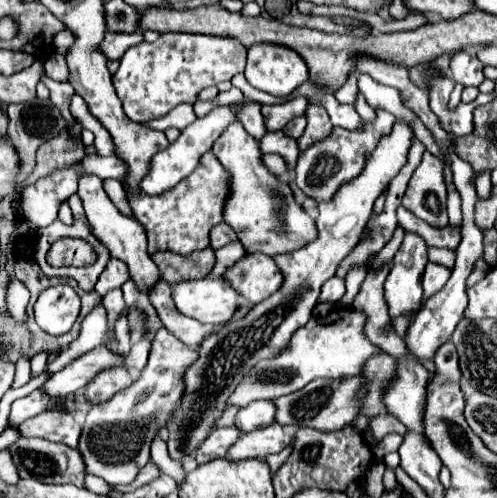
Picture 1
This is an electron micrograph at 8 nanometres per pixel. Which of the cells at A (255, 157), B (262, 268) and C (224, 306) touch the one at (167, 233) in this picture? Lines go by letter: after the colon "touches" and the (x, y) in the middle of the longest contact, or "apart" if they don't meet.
A: touches (227, 181)
B: apart
C: apart

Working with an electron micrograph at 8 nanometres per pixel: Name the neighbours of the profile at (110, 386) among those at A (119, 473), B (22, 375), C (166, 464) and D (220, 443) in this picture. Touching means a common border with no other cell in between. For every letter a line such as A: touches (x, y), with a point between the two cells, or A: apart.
A: touches (114, 394)
B: apart
C: apart
D: apart

